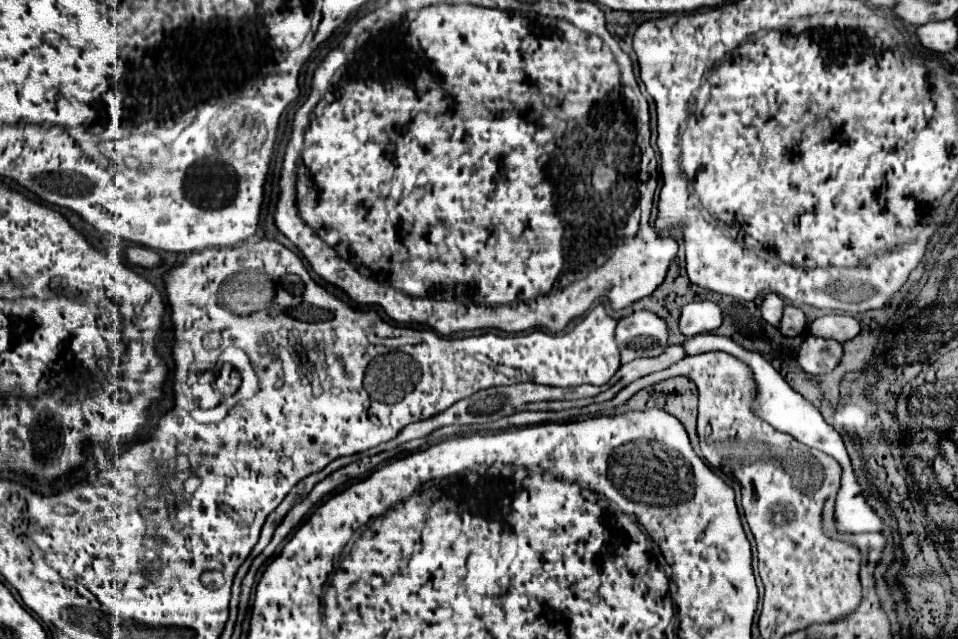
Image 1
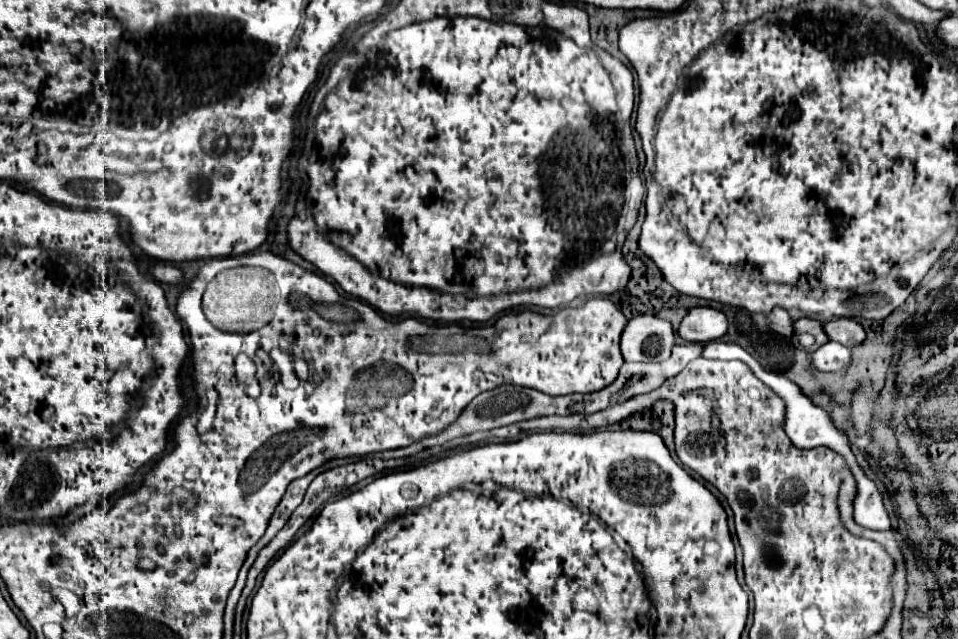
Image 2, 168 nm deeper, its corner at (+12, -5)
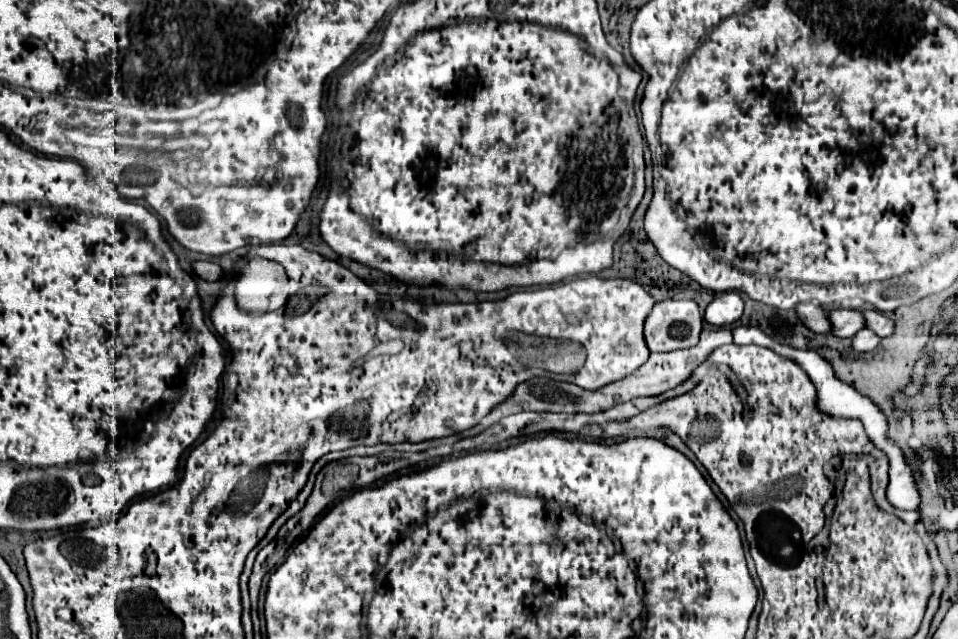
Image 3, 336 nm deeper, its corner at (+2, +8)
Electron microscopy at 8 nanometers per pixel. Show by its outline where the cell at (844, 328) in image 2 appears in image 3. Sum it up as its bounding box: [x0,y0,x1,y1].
[862,309,894,337]

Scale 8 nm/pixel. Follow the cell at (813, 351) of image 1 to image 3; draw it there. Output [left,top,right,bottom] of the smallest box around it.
[850,329,880,353]

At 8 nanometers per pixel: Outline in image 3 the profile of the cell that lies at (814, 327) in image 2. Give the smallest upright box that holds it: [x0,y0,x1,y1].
[826,309,862,337]

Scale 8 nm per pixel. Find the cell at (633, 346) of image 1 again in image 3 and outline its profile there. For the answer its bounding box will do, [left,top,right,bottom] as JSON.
[644,299,702,351]

